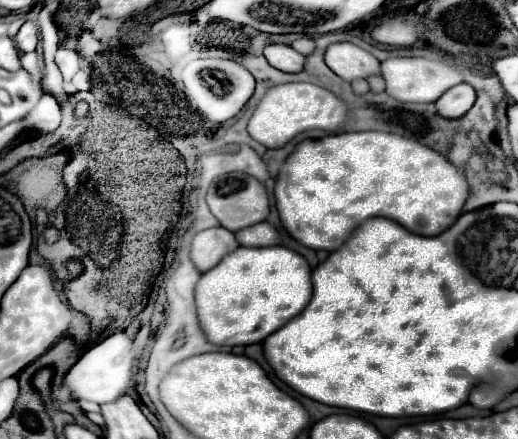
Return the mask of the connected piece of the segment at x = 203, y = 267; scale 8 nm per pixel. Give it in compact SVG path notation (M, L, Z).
M213 227L205 229L195 235L193 245L191 245L191 261L195 267L205 273L225 257L225 253L231 253L237 249L239 243L235 239L235 233L225 229L225 227Z

